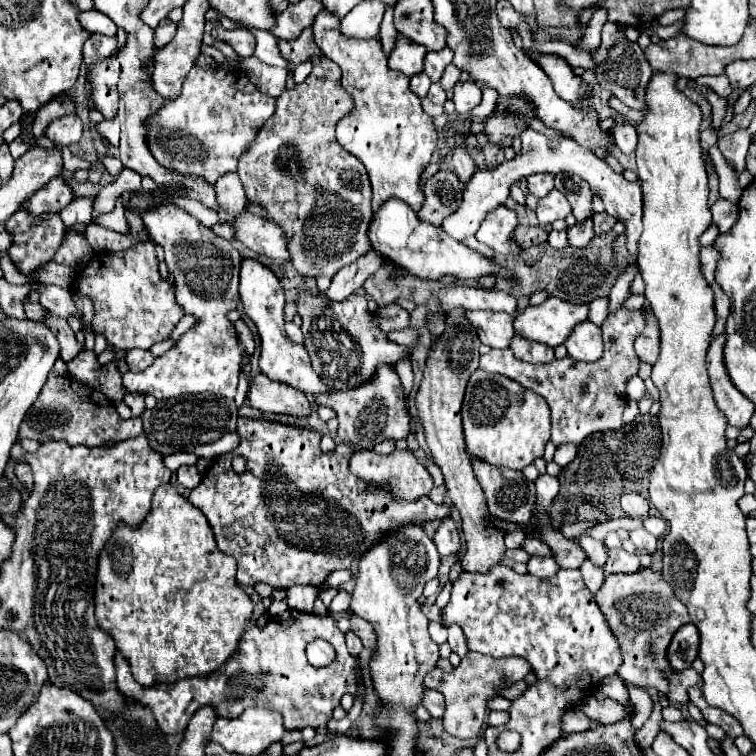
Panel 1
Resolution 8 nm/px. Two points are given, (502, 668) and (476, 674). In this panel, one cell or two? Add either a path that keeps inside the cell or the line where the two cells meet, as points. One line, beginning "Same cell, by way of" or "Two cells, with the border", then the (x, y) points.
Same cell, by way of (489, 666)

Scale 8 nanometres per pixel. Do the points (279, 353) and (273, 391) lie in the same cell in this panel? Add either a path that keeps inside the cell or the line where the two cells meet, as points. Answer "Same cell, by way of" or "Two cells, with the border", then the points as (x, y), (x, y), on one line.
Two cells, with the border (261, 372), (269, 376), (271, 380), (289, 384), (289, 386), (305, 394)

